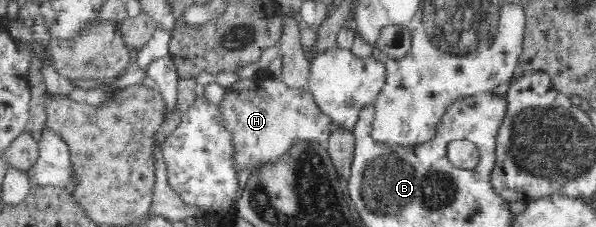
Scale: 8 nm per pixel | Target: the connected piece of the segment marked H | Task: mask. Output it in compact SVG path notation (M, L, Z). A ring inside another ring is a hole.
M253 76L238 80L227 88L219 105L227 130L232 134L237 171L243 171L244 169L252 171L253 166L257 166L261 162L275 162L297 140L321 143L326 147L334 127L332 120L318 107L314 94L309 88L290 88L280 78L259 79Z

